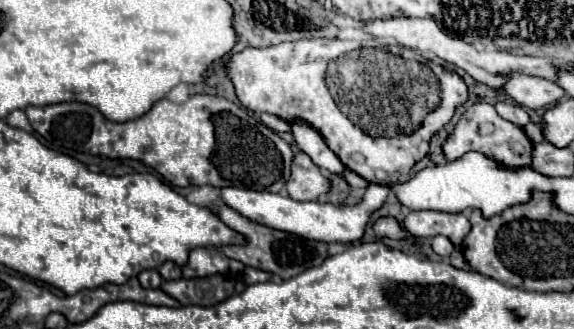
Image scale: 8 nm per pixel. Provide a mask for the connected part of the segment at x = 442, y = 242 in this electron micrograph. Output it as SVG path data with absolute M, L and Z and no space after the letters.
M436 235L436 237L432 239L432 249L434 249L442 259L446 259L446 261L448 261L450 253L454 251L454 245L450 243L450 239L448 239L448 237L444 237L444 235Z

